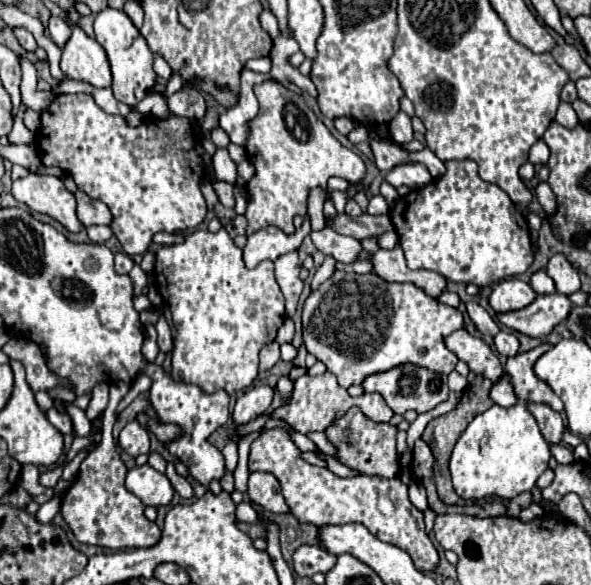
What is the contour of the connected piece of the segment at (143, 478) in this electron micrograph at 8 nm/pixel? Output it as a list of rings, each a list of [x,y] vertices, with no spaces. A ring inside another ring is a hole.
[[[147,454],[135,459],[137,466],[128,472],[126,488],[134,496],[138,496],[144,502],[144,506],[168,506],[172,502],[174,488],[170,480],[162,472],[148,466],[147,461]]]

